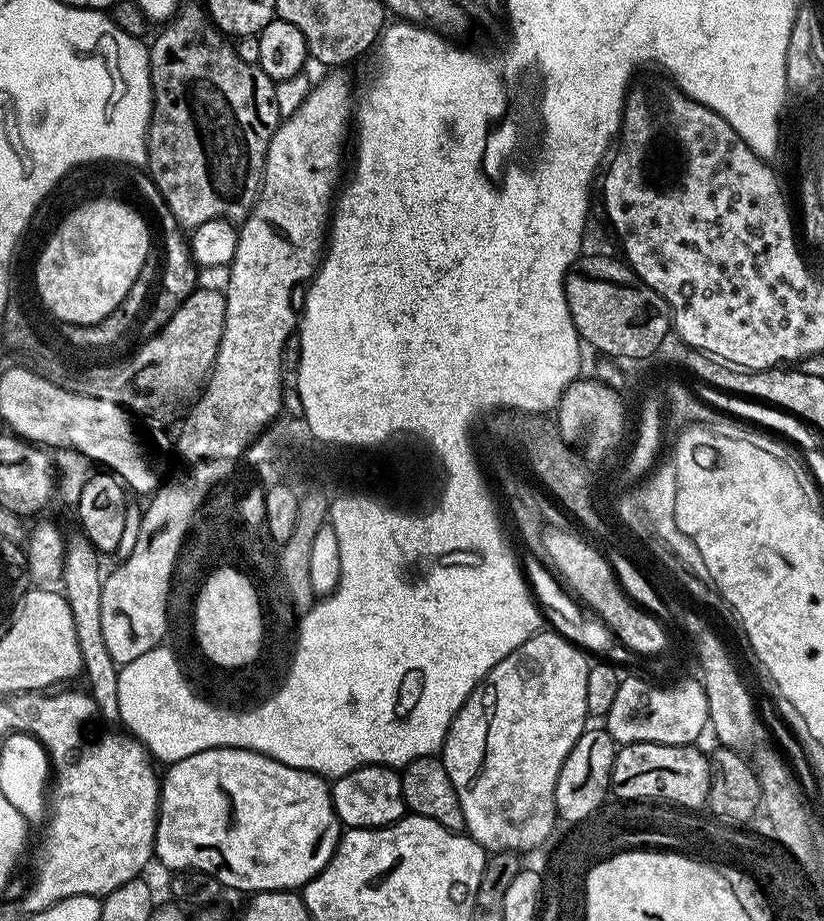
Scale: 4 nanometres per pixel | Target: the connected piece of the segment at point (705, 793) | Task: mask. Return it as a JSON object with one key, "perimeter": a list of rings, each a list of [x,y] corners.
{"perimeter":[[[690,744],[623,745],[612,767],[611,795],[620,802],[667,802],[684,810],[704,808],[711,790],[712,766],[698,749]]]}

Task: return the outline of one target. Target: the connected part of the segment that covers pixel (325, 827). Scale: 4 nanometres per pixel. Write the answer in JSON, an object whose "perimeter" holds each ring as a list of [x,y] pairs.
{"perimeter":[[[211,748],[210,750],[202,750],[198,754],[190,754],[190,758],[182,758],[177,764],[168,764],[166,770],[168,773],[163,773],[162,783],[160,785],[160,813],[156,819],[156,850],[154,853],[157,861],[161,860],[166,867],[172,868],[171,870],[194,870],[202,871],[206,874],[216,876],[218,882],[225,889],[237,888],[240,892],[248,892],[247,894],[255,894],[257,892],[286,892],[289,890],[303,889],[304,885],[308,881],[314,879],[318,873],[322,871],[325,866],[330,862],[330,858],[334,854],[334,850],[338,846],[340,837],[342,835],[342,825],[339,818],[336,816],[334,810],[334,802],[332,801],[332,790],[329,781],[325,777],[321,776],[319,772],[307,772],[301,768],[295,768],[294,766],[286,766],[282,762],[278,762],[274,758],[264,756],[260,752],[252,752],[249,748]]]}

